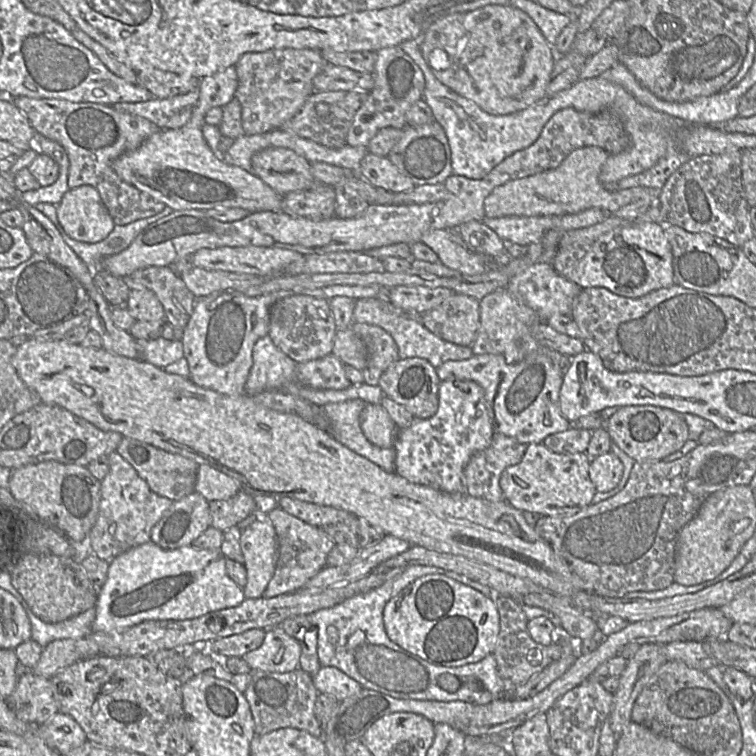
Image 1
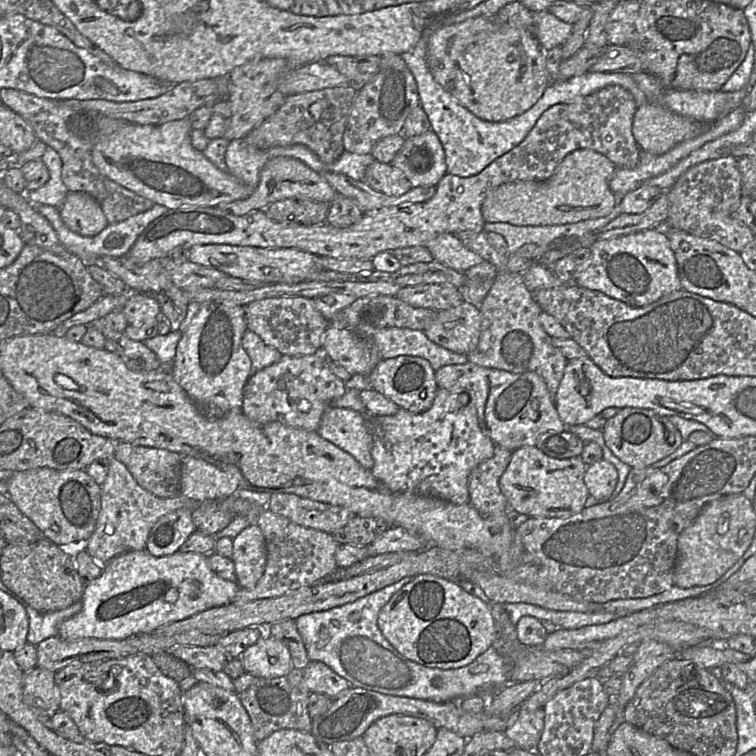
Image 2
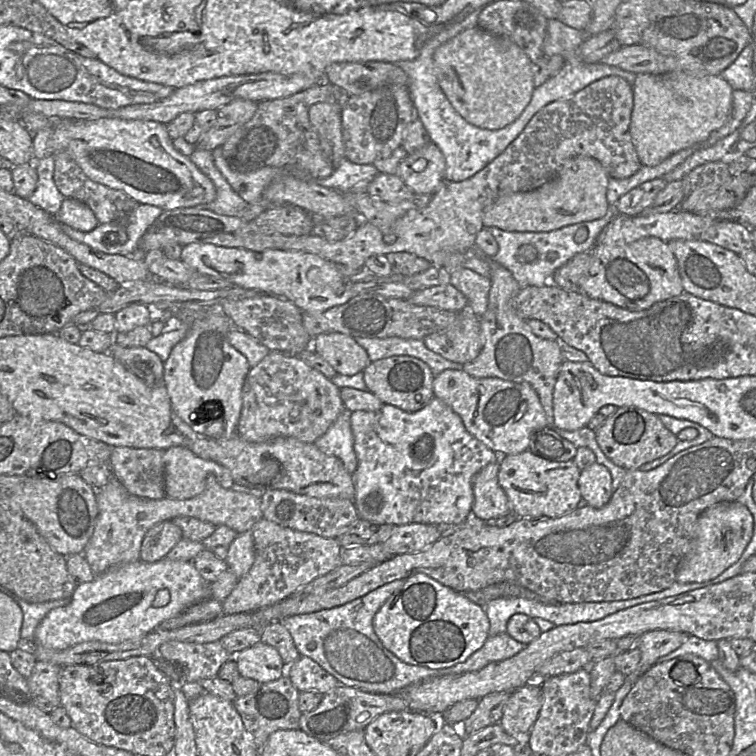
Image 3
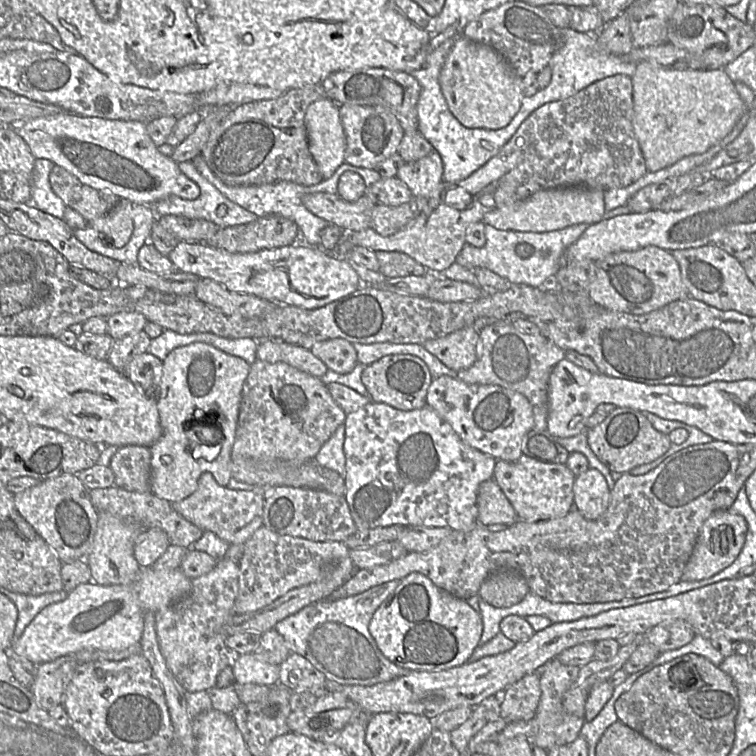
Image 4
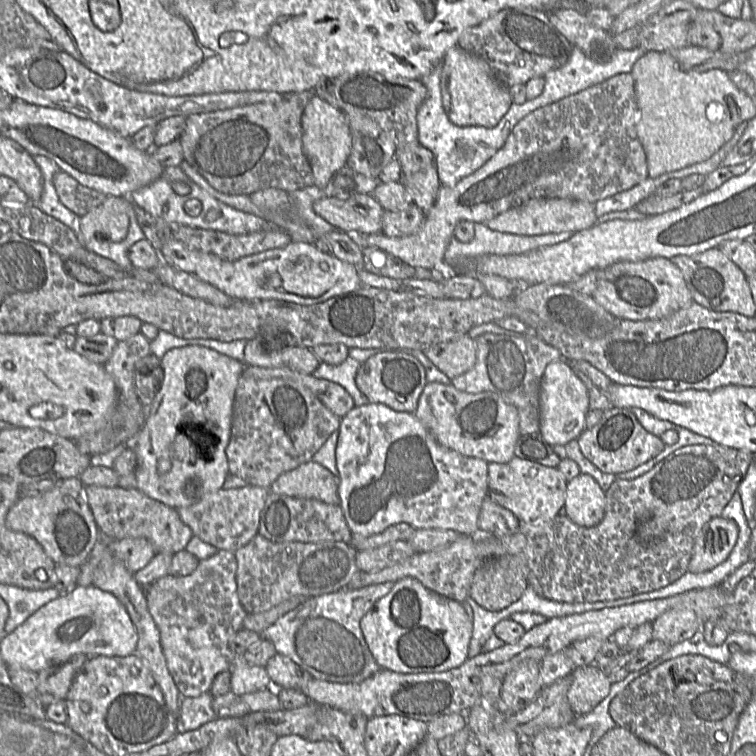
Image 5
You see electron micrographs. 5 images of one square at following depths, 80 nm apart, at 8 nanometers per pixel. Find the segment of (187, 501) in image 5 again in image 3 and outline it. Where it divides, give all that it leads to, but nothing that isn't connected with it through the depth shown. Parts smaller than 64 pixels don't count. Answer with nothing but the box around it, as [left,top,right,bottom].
[163,310,250,500]

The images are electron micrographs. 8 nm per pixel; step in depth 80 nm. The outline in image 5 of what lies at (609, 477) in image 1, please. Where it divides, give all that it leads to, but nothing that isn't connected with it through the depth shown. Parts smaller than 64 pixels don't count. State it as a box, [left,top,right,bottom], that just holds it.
[563,474,605,527]

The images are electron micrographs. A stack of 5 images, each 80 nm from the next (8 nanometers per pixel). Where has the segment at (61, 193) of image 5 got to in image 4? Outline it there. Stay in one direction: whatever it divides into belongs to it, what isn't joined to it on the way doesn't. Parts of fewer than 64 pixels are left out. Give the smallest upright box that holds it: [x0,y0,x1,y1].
[49,164,121,222]

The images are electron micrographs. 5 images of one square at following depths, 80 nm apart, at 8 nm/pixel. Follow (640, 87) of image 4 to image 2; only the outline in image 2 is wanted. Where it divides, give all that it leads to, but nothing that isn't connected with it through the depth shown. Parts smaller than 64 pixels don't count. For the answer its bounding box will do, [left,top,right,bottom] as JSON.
[632,103,710,155]

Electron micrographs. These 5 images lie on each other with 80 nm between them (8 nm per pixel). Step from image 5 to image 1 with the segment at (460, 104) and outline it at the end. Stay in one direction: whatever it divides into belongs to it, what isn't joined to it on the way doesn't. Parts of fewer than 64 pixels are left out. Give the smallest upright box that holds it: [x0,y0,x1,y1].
[421,4,557,115]

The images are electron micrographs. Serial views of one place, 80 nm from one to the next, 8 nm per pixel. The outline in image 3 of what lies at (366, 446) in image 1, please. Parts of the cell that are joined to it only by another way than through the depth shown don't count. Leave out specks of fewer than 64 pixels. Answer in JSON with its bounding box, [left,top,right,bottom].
[315,408,357,474]

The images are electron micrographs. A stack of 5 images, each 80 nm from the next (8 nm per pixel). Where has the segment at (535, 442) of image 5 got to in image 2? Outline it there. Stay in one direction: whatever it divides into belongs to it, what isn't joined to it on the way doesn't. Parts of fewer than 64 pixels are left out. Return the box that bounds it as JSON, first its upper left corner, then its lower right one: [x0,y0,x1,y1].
[535,431,585,459]

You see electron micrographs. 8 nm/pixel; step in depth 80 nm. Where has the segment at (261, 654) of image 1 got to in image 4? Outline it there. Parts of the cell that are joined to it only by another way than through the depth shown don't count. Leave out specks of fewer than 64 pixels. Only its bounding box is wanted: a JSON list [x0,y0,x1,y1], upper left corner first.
[234,653,279,687]

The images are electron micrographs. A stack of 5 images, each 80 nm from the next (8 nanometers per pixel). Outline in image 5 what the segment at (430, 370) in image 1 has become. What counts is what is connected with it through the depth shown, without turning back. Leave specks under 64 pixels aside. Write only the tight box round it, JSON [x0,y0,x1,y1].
[355,351,427,413]

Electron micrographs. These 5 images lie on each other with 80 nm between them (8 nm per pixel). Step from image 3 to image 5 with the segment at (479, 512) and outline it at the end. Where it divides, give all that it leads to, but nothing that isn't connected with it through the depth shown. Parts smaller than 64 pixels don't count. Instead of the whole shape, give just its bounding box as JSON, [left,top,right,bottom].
[479,495,521,538]

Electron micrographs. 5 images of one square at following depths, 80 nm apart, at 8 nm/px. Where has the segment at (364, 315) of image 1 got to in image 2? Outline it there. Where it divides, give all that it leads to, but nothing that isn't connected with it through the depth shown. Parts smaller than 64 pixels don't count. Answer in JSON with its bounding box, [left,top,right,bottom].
[359,327,468,372]

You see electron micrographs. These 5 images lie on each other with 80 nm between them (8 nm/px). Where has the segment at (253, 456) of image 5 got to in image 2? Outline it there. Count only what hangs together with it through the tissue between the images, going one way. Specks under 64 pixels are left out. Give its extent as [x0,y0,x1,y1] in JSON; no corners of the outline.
[243,352,348,431]

